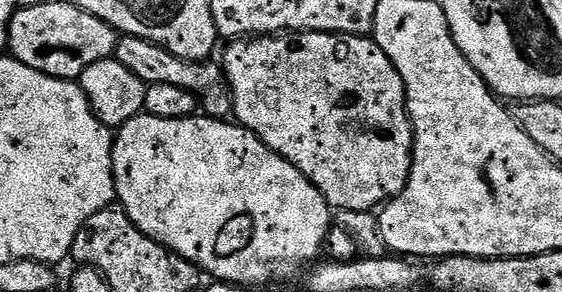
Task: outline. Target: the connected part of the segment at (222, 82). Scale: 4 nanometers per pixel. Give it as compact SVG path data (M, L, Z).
M121 35L118 38L115 57L123 65L127 65L127 69L131 69L131 73L135 73L135 77L139 77L139 81L146 85L175 85L179 89L190 91L197 99L200 110L210 119L225 121L234 114L233 92L229 89L229 81L224 70L218 64L216 67L213 61L181 59L175 53L134 35Z

